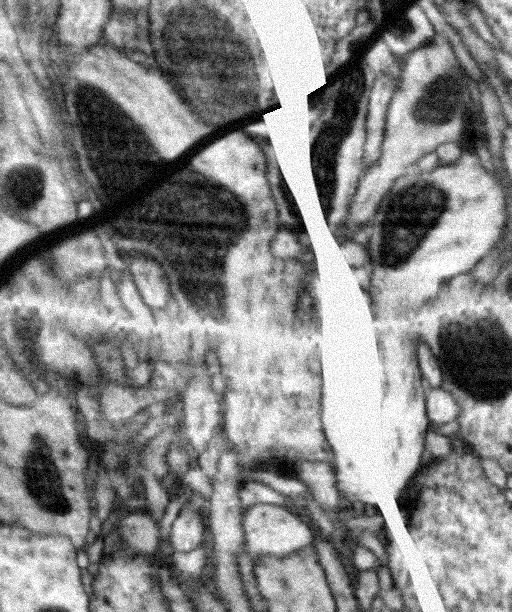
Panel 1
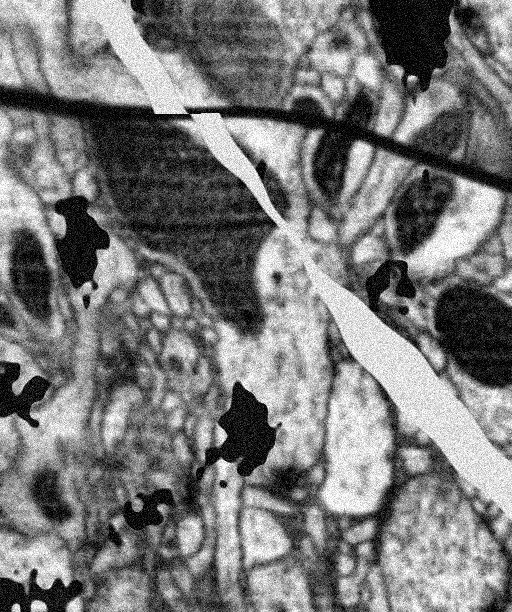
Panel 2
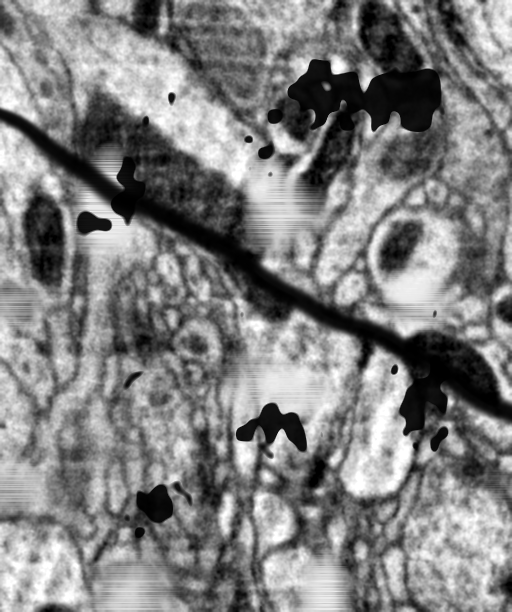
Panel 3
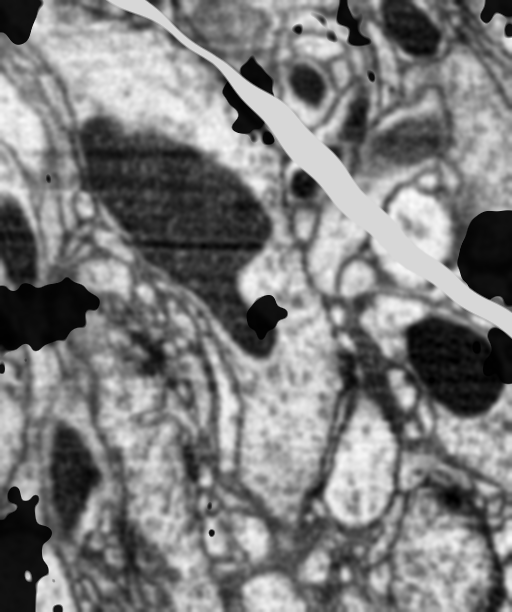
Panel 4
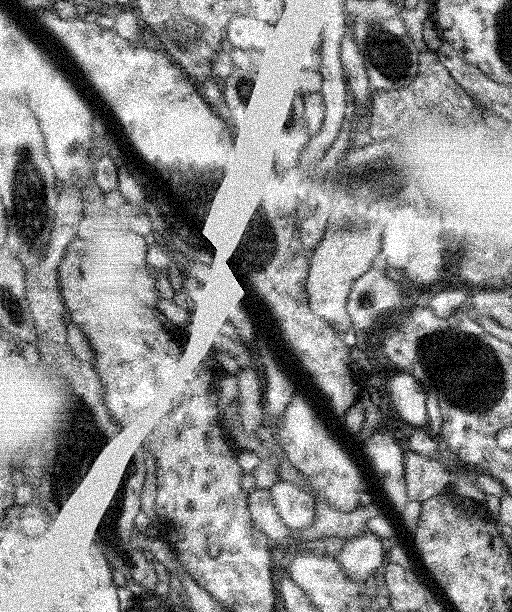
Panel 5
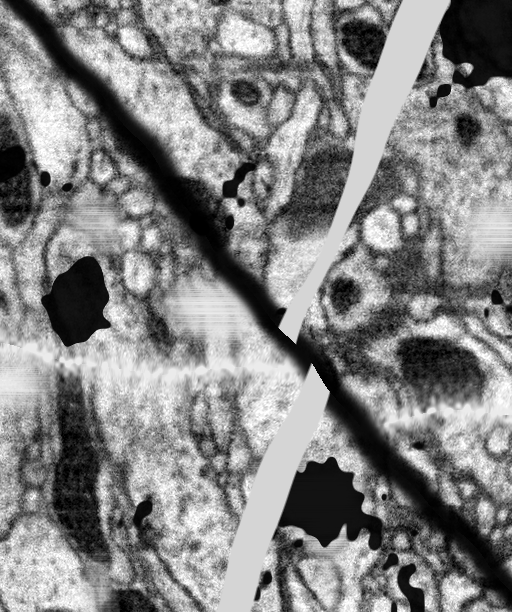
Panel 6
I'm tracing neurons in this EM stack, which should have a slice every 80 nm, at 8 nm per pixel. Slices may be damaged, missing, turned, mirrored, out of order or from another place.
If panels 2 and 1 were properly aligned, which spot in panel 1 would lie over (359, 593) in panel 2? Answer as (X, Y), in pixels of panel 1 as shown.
(375, 584)

